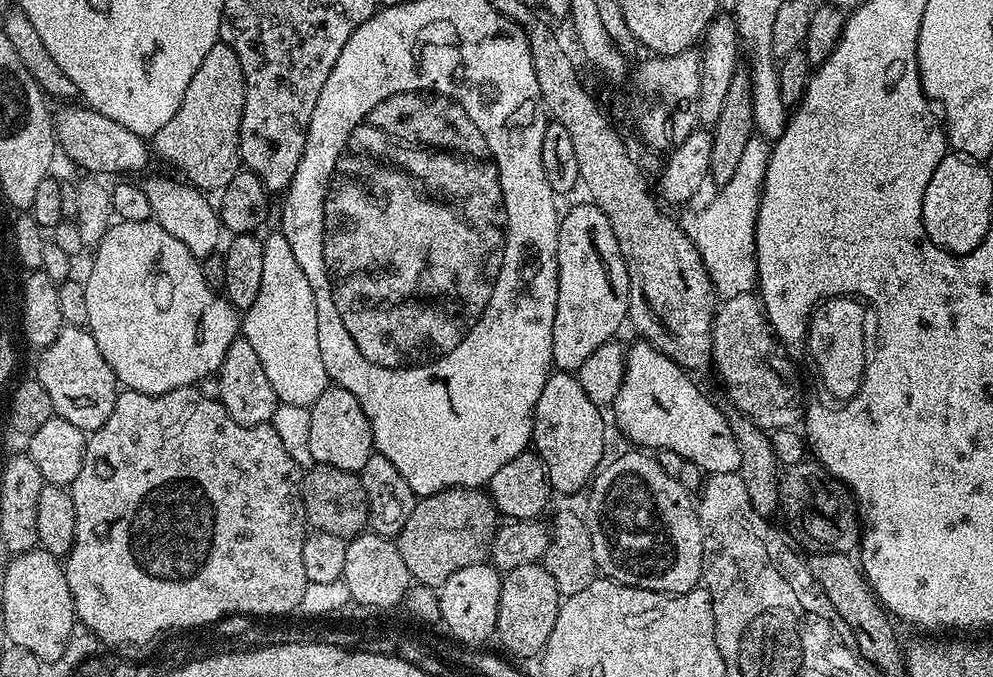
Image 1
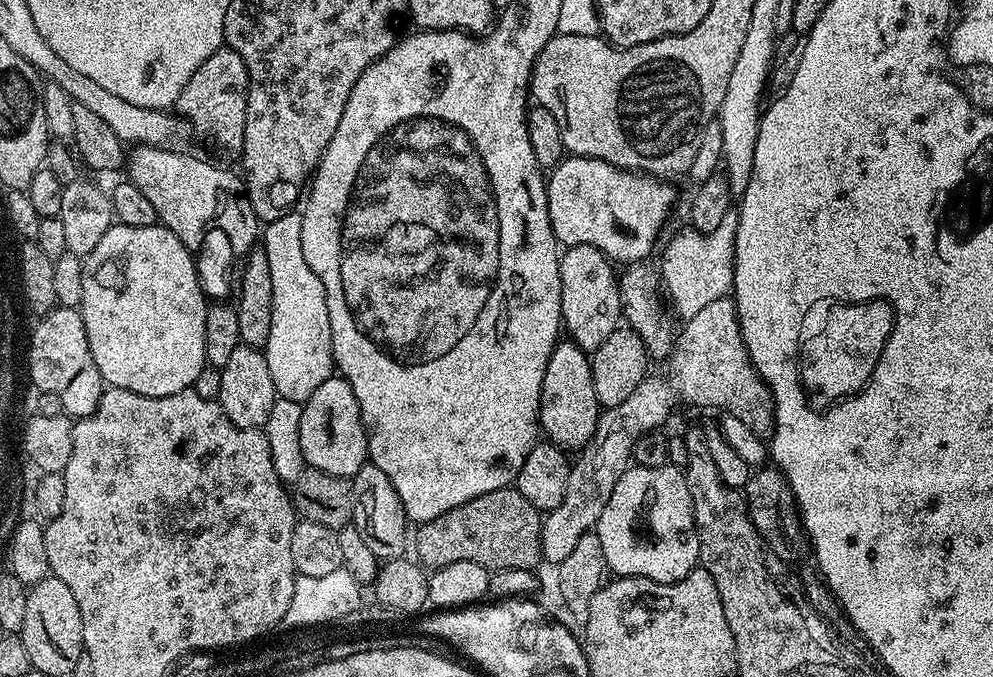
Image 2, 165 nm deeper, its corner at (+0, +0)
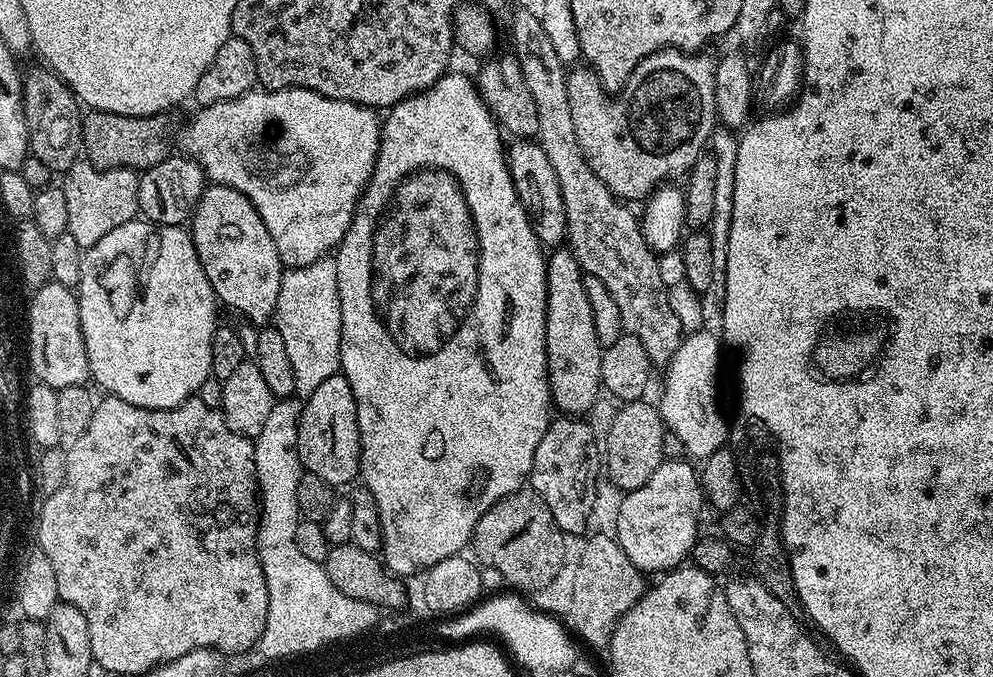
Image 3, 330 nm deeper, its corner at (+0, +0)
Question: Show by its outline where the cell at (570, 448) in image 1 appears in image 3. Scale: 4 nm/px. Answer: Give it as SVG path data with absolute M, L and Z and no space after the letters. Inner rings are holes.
M560 246L547 257L548 309L546 310L546 358L548 389L552 403L564 414L588 414L598 398L602 385L600 357L602 345L594 334L594 314L590 314L590 298L586 298L585 271L571 247Z

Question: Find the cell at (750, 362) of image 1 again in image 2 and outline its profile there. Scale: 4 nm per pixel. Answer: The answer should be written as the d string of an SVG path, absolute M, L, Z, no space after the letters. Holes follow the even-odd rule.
M723 296L718 302L710 302L698 310L698 314L687 317L683 321L684 329L679 329L675 337L672 353L668 355L666 367L668 373L665 376L653 376L648 374L638 386L631 391L630 398L613 408L605 408L598 418L598 426L594 434L588 439L586 447L579 449L577 460L571 461L568 469L568 481L566 482L566 495L557 508L543 517L540 525L540 555L545 561L549 560L552 566L559 566L561 562L574 551L574 545L580 541L582 534L593 531L602 518L602 510L606 510L606 502L610 502L610 494L614 486L618 486L618 478L633 463L632 451L647 432L663 429L668 415L675 404L685 400L688 404L697 404L700 408L721 408L722 413L737 419L745 426L750 426L754 434L763 438L771 437L772 429L776 427L776 403L772 400L772 392L768 384L758 374L758 370L752 365L750 354L746 350L746 342L742 338L740 319L736 313L735 299Z

